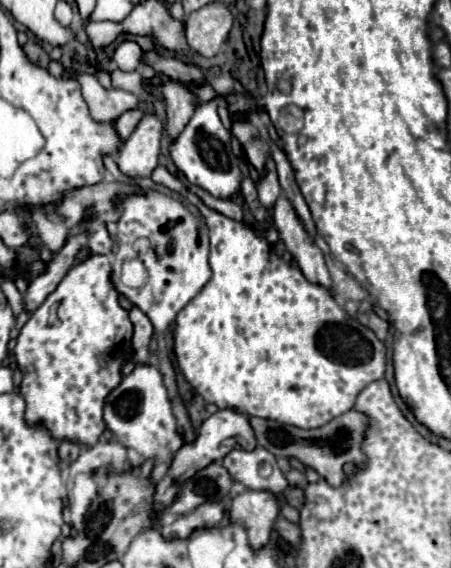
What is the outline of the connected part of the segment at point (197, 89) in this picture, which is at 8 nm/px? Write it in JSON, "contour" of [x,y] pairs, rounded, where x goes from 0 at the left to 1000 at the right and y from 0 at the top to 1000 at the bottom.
{"contour":[[[452,146],[452,150],[417,150],[421,157],[426,157],[426,164],[435,164],[435,171],[443,171],[443,178],[466,178],[466,174],[475,174],[475,171],[483,171],[483,164],[479,164],[479,157],[466,150],[466,146]]]}

